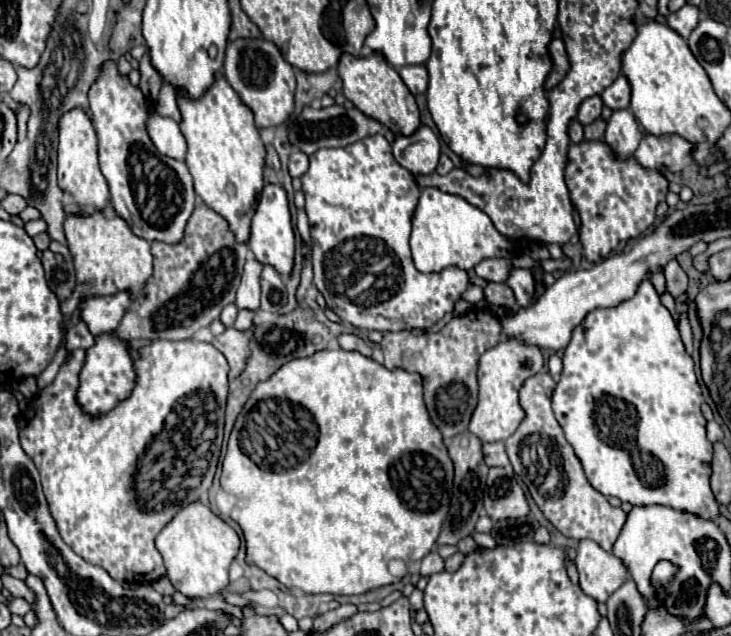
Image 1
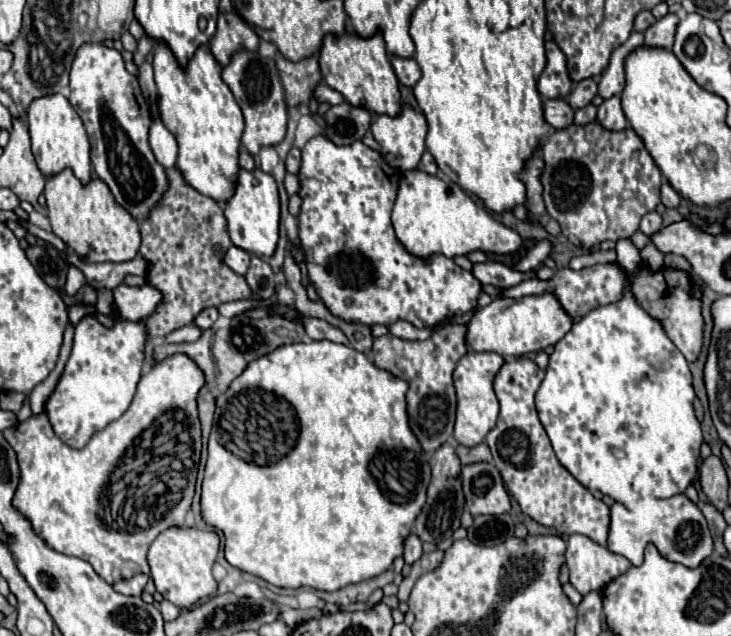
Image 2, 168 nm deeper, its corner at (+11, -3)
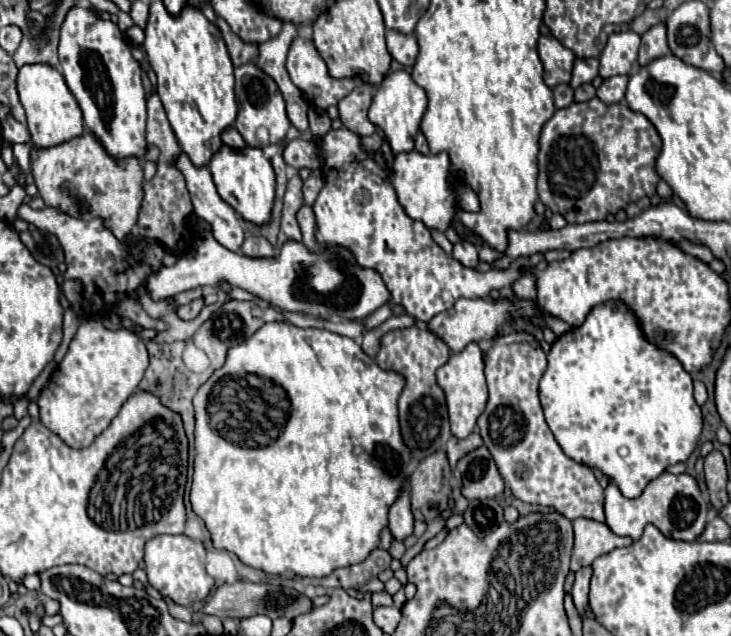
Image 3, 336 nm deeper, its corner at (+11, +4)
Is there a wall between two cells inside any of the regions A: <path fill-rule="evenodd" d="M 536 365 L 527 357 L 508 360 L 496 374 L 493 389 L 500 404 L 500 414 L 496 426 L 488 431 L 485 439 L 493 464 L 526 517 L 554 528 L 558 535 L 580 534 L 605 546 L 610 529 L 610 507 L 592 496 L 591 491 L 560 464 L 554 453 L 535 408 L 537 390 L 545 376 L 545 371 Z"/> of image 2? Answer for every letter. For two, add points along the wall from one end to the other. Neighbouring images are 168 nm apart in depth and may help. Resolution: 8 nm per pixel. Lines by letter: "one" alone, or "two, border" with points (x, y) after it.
A: one

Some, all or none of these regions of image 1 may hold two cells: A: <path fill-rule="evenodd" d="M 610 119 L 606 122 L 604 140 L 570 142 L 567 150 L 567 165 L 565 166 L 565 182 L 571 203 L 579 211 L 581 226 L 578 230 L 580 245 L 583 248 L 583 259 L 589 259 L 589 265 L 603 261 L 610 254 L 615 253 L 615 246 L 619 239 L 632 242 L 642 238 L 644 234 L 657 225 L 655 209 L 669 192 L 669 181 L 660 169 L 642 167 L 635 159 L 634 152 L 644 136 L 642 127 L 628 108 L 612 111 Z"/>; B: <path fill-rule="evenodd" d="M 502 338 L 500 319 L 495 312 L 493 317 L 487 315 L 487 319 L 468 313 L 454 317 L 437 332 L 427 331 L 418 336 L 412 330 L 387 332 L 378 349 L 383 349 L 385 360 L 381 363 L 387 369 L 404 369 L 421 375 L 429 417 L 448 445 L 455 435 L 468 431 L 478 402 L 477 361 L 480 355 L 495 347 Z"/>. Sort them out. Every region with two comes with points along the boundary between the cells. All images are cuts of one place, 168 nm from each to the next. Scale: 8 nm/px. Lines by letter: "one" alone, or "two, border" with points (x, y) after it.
A: two, border (604, 139), (604, 142), (619, 157), (633, 156)
B: one

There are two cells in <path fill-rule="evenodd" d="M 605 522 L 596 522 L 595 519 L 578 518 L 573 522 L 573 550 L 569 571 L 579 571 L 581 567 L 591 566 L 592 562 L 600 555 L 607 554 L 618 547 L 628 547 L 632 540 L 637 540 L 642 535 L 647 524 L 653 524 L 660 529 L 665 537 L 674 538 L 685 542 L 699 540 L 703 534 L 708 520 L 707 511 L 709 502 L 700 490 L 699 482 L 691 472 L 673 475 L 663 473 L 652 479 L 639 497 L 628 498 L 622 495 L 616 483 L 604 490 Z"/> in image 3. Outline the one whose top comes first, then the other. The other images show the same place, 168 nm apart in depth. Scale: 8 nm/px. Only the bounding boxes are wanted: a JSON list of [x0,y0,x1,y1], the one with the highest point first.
[[603,472,709,542],[569,518,632,571]]

